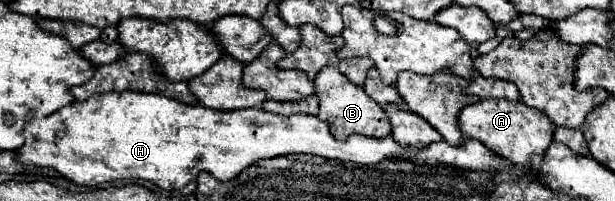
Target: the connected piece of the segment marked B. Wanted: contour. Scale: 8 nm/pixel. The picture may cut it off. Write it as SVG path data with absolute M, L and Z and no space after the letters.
M323 67L319 75L315 77L315 87L317 87L317 97L319 97L319 119L327 121L331 127L331 133L335 139L347 139L349 135L365 135L365 137L375 137L383 139L391 135L391 123L383 111L383 107L363 91L363 87L353 85L341 71L335 67Z

